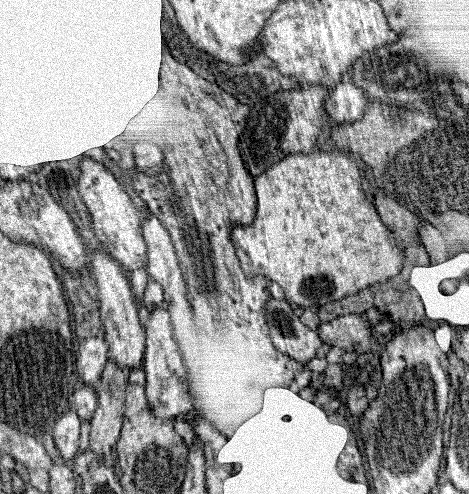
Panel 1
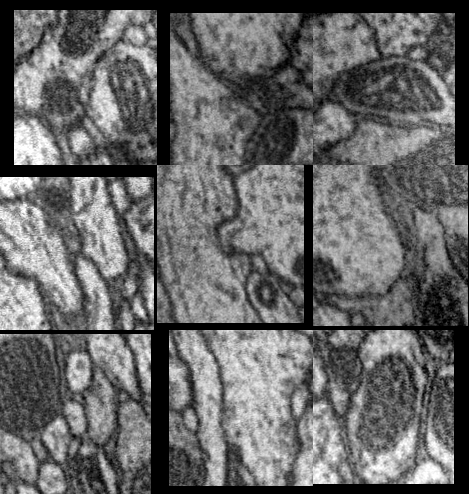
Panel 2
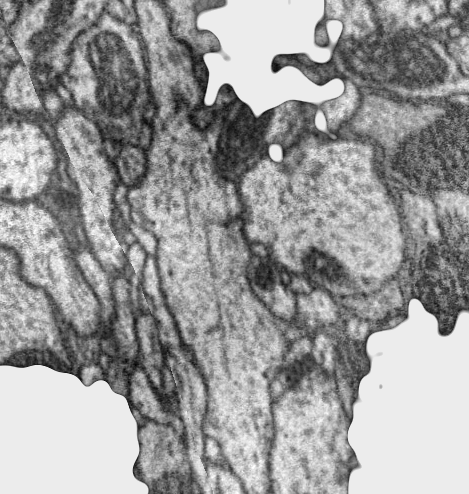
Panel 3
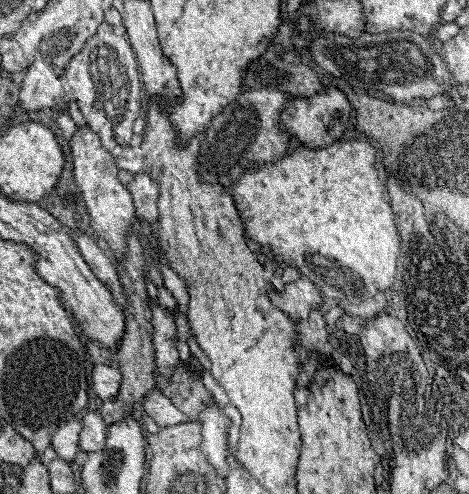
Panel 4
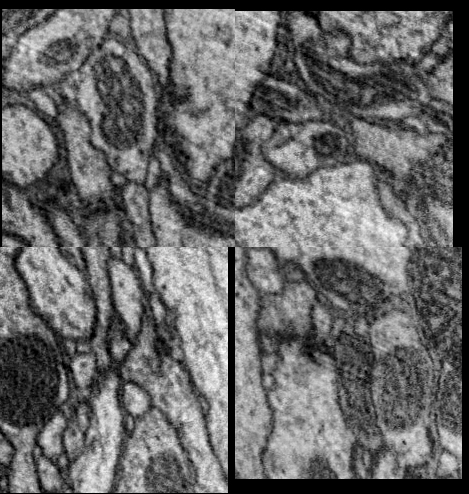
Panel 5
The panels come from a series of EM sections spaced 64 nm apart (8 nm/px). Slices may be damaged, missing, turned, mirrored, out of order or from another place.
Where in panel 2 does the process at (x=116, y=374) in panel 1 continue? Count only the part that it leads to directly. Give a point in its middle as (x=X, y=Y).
(x=101, y=400)

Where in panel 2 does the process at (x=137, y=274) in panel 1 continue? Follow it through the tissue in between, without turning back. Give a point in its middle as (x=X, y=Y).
(x=131, y=287)

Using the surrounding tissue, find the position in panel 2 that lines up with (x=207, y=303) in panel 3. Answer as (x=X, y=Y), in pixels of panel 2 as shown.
(x=204, y=312)

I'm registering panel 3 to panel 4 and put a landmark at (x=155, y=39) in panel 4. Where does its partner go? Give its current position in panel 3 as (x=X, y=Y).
(x=164, y=28)

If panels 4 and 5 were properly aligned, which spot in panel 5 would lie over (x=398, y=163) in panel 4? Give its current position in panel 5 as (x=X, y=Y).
(x=394, y=186)

